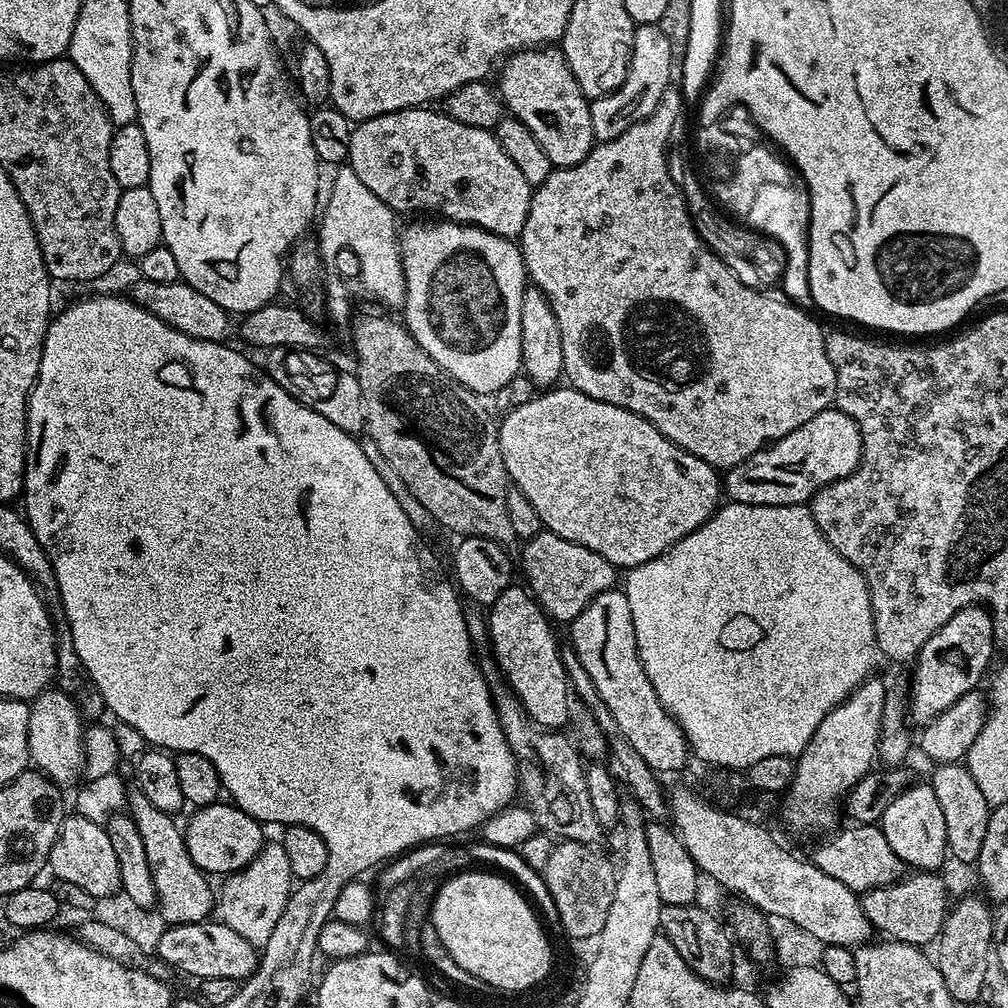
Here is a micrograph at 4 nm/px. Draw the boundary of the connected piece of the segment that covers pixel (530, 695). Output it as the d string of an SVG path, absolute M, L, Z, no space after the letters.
M516 587L502 590L486 612L494 658L533 722L546 729L560 730L568 720L570 689L560 648L552 633L554 624L527 587Z

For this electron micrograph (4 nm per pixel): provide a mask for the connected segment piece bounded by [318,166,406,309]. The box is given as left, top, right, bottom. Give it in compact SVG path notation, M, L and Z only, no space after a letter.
M340 166L335 172L332 189L329 192L327 189L326 199L318 216L320 255L325 265L332 266L335 265L338 250L343 248L354 250L360 266L358 281L360 280L361 286L364 287L365 294L381 300L388 308L399 309L404 303L406 282L398 228L396 232L397 213L393 212L390 206L386 206L386 202L382 202L382 198L374 194L374 190L367 188L362 178L358 178L358 174L354 174L352 168Z

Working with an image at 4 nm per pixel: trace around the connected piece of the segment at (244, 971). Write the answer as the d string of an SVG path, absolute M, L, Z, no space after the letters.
M212 918L193 924L168 926L158 941L155 955L169 969L176 971L177 968L188 976L196 976L197 981L206 978L234 978L243 982L255 972L258 963L257 945L246 942L242 934Z

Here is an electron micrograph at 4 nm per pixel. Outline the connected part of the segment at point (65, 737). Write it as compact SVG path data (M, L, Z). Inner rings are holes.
M52 686L40 693L30 704L30 726L28 727L28 749L30 761L55 784L67 786L81 779L84 771L84 738L86 720L79 706Z

